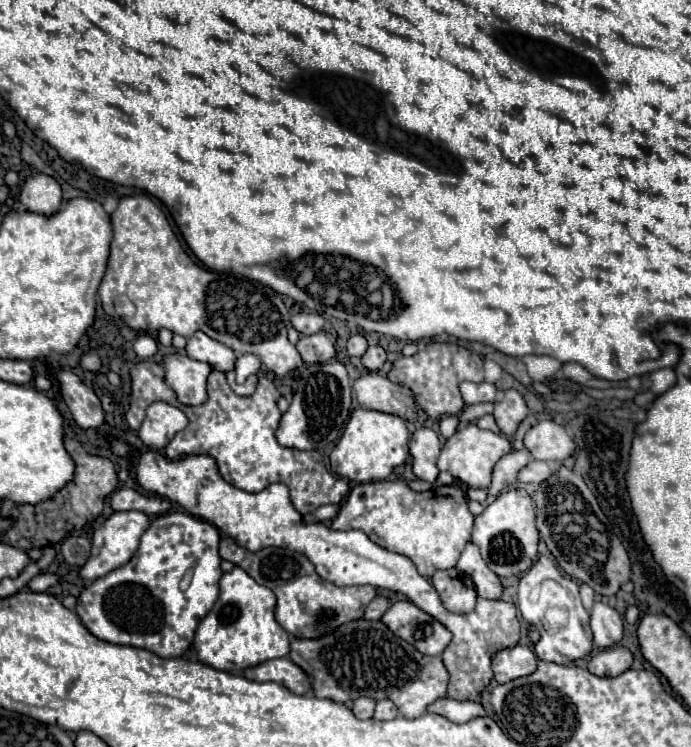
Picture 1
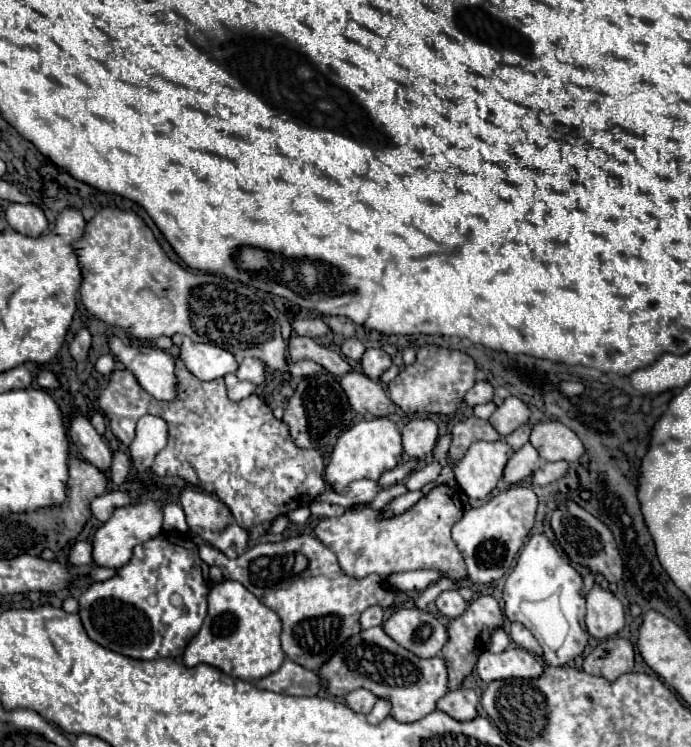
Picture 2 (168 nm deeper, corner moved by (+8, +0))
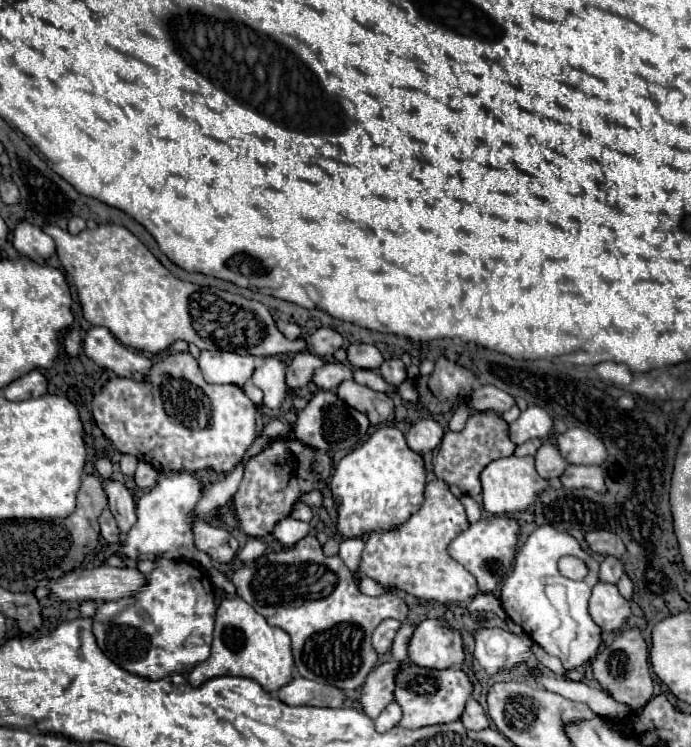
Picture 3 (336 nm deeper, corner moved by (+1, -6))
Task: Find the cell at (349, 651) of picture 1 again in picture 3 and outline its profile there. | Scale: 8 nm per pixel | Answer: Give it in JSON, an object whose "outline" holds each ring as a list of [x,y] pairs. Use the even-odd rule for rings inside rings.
{"outline":[[[403,663],[395,675],[395,701],[403,709],[401,725],[407,729],[421,729],[427,725],[457,721],[471,697],[471,691],[473,685],[461,669],[427,669],[415,663]]]}

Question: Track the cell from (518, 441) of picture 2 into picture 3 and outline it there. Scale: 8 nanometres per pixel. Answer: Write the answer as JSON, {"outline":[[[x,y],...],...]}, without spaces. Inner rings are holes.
{"outline":[[[531,439],[531,441],[523,443],[523,445],[517,445],[517,449],[515,449],[515,455],[519,455],[519,457],[533,455],[533,453],[535,453],[539,447],[541,447],[541,441],[539,441],[539,439]]]}

